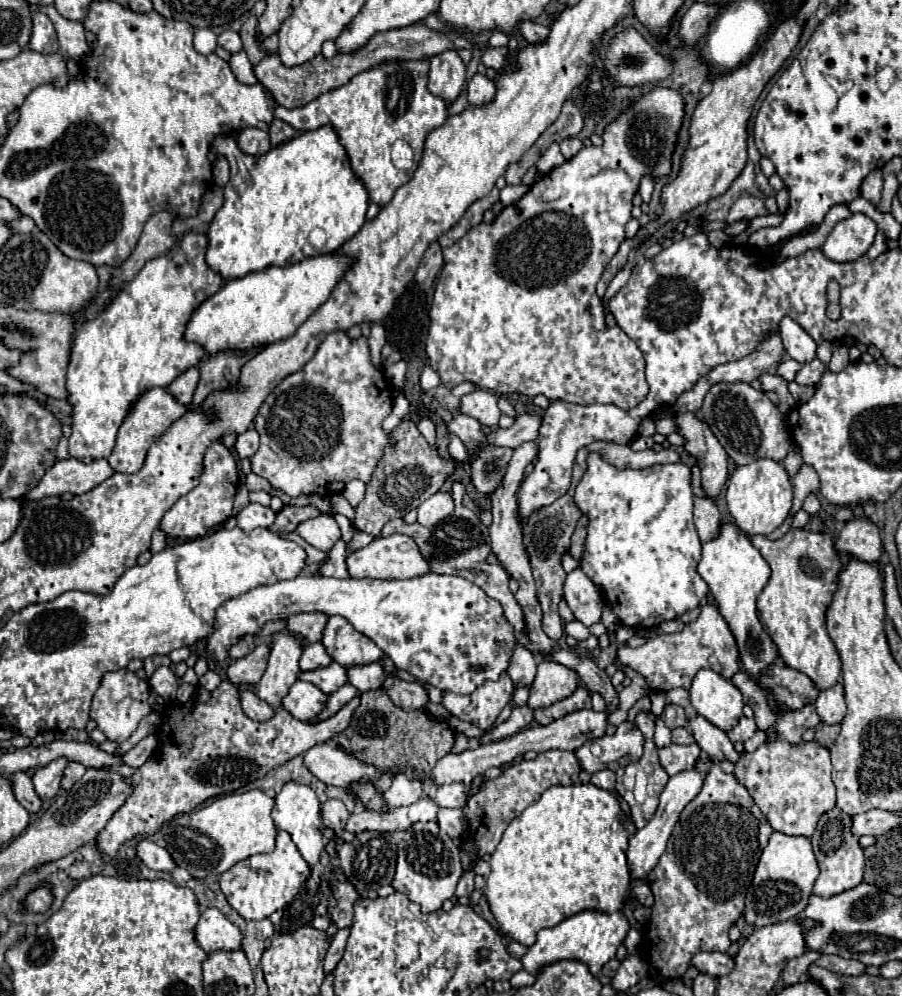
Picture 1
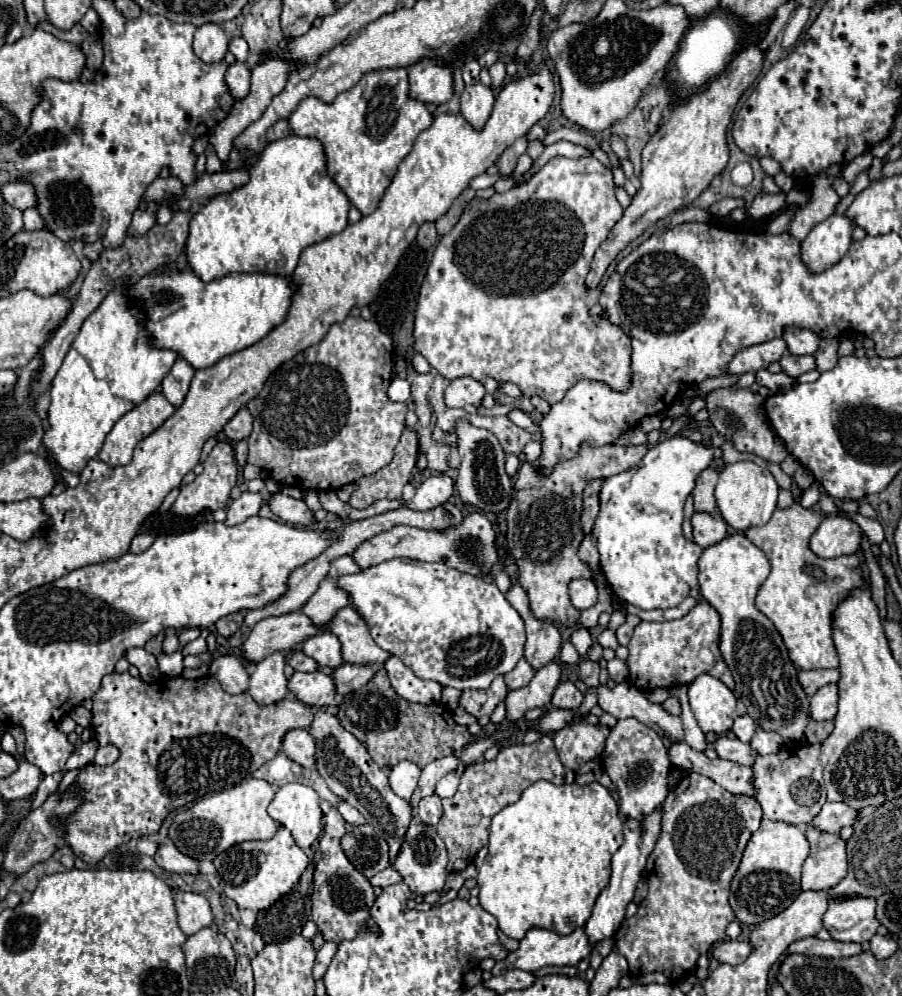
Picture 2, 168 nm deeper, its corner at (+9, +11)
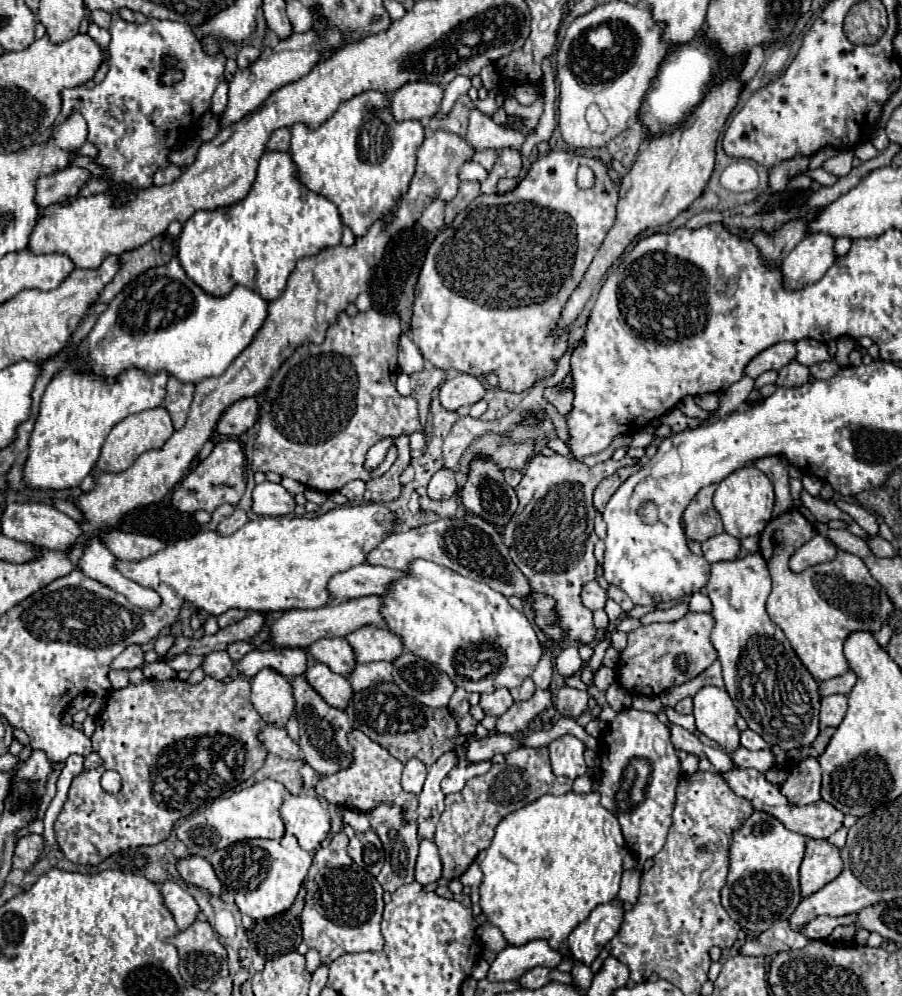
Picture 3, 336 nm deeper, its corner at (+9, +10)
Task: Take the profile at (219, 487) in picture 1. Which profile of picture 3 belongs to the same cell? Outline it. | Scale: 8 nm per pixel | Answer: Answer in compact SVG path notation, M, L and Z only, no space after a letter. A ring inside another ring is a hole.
M224 440L214 446L208 458L198 462L194 470L180 482L180 486L172 494L172 506L176 506L182 512L196 512L196 510L206 510L214 512L220 504L238 504L246 482L244 482L244 450L238 440ZM190 490L196 490L196 494L190 494Z

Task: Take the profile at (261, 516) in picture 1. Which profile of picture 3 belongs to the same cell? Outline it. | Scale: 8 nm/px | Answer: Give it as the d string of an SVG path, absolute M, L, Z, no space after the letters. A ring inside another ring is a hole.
M236 508L232 516L224 518L224 520L218 524L216 532L218 532L220 536L228 536L228 534L234 534L236 530L240 530L240 528L242 528L246 522L248 522L246 512L244 512L244 510L240 510L240 508Z

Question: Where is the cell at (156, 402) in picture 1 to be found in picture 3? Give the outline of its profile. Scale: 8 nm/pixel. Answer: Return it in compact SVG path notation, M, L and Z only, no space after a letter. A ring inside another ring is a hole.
M154 408L154 410L144 410L138 414L132 414L128 418L124 418L120 424L116 424L112 428L112 432L108 434L104 446L102 446L102 454L96 462L96 470L98 472L110 472L110 474L120 474L124 470L128 470L136 458L148 450L156 450L162 448L164 442L172 436L174 428L172 428L172 420L166 412L166 408Z

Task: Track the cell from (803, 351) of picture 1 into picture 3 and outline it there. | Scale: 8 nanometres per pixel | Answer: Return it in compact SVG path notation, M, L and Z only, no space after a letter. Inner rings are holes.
M800 340L800 342L796 342L796 348L798 348L796 360L804 366L812 366L818 362L830 362L832 360L832 356L826 350L826 344L822 344L822 342Z

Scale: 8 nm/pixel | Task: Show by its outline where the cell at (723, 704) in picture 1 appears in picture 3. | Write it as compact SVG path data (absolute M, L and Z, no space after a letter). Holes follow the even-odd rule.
M704 686L694 696L694 718L698 732L714 740L718 748L732 754L740 746L740 732L736 728L738 710L724 688Z

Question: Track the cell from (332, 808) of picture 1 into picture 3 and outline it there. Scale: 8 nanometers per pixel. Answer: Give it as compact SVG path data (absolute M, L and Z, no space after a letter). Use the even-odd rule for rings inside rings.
M340 830L332 838L328 848L316 850L306 880L306 906L300 916L302 938L308 948L318 950L322 964L326 966L344 954L366 950L380 952L384 946L384 938L380 932L384 890L370 872L352 862L346 848L348 836Z

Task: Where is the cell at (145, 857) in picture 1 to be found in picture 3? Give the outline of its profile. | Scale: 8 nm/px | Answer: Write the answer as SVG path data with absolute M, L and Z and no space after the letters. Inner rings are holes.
M200 856L182 858L178 864L178 872L184 878L184 882L198 886L212 896L222 896L222 884L216 878L216 874L206 858L200 858Z

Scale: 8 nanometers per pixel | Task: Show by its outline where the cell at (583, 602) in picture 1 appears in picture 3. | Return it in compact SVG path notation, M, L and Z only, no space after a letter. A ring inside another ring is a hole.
M596 580L588 582L588 584L582 588L582 604L584 604L586 608L590 608L590 610L600 610L600 608L604 608L606 600L608 600L606 590L604 590Z

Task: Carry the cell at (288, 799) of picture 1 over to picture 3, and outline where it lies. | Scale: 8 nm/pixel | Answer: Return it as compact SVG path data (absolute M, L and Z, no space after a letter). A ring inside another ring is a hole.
M288 794L282 808L280 808L280 814L282 814L282 820L284 820L284 826L286 826L286 832L294 834L300 842L300 846L306 850L306 852L314 852L322 840L328 836L330 832L330 812L322 808L322 804L318 802L318 798L312 798L312 796L292 796Z

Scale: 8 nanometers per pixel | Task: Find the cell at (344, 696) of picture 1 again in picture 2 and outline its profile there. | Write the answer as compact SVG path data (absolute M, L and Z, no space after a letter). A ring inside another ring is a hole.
M350 663L340 665L332 673L332 679L336 685L336 695L342 697L350 691L360 689L362 685L366 685L370 681L370 677L376 673L376 669L378 667L374 667L374 665L350 665Z

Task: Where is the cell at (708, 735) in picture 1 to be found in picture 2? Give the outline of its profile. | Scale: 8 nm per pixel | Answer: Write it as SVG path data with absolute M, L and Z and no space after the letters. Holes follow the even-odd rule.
M726 735L716 737L714 741L714 751L718 753L720 759L728 759L740 765L752 765L756 753L750 749L750 745L738 741L738 739L730 739Z

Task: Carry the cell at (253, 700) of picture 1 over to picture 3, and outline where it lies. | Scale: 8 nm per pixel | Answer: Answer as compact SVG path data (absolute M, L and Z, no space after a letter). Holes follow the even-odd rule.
M212 652L204 658L202 662L202 670L216 678L216 680L222 680L224 676L230 676L232 670L234 670L234 662L230 660L230 656L226 652Z

